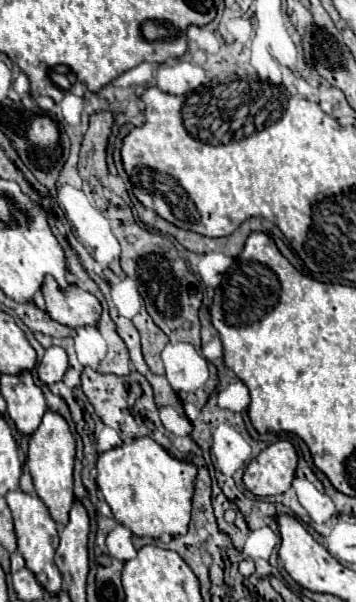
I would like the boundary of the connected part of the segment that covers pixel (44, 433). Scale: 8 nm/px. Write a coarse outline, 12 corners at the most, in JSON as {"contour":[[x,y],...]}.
{"contour":[[46,412],[30,438],[36,496],[64,526],[74,506],[76,444]]}

